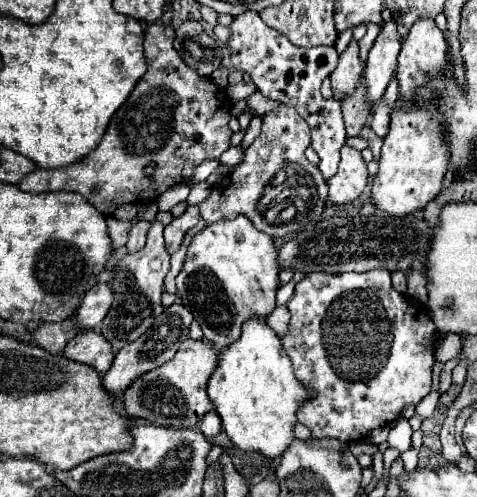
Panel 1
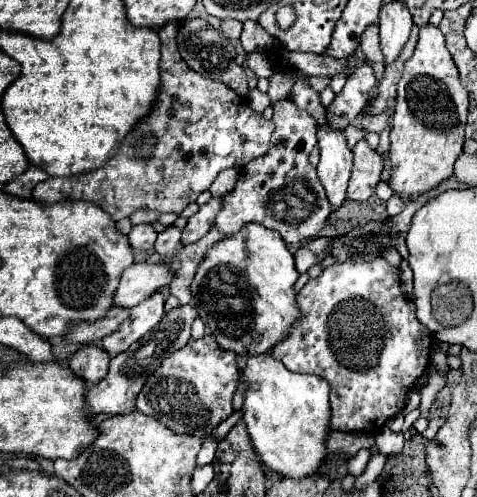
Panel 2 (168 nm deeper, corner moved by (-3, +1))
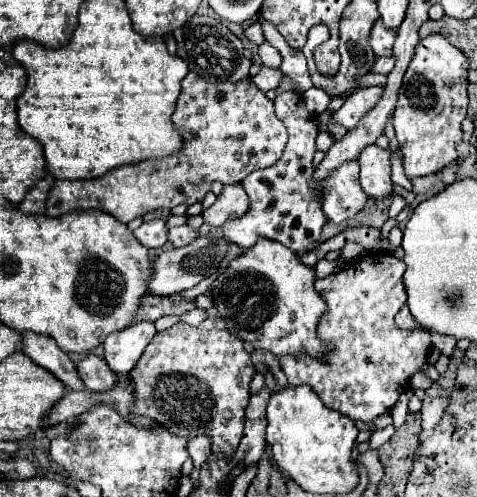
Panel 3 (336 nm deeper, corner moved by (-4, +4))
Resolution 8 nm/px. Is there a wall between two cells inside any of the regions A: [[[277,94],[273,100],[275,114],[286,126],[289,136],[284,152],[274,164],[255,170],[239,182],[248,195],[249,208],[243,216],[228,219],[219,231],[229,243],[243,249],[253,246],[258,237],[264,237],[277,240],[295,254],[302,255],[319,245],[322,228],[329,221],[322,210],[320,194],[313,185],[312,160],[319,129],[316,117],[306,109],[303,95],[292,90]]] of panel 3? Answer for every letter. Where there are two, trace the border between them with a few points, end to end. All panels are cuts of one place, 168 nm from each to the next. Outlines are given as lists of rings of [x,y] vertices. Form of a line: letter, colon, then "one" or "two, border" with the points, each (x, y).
A: one

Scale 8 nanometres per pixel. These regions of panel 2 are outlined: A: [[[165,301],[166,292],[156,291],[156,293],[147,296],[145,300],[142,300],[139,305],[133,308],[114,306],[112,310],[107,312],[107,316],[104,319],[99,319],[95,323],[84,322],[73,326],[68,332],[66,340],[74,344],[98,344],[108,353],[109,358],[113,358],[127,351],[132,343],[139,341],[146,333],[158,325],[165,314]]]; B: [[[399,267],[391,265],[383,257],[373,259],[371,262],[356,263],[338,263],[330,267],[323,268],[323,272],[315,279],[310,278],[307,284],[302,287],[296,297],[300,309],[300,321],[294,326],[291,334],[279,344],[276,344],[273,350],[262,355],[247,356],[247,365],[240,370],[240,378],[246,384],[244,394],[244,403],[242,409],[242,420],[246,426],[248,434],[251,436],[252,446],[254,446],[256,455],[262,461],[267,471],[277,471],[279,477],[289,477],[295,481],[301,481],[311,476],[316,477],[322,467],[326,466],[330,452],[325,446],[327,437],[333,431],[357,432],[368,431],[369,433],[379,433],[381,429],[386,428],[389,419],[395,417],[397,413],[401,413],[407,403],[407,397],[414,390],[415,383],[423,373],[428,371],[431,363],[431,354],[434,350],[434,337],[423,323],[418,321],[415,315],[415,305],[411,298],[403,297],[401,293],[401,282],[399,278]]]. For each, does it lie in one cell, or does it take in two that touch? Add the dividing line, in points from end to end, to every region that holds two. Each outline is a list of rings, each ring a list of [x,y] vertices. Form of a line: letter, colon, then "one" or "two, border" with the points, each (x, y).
A: two, border (130, 308), (129, 314), (119, 324), (118, 329), (106, 336), (99, 344)
B: two, border (270, 351), (290, 370), (316, 374), (328, 384), (330, 422), (334, 430)

